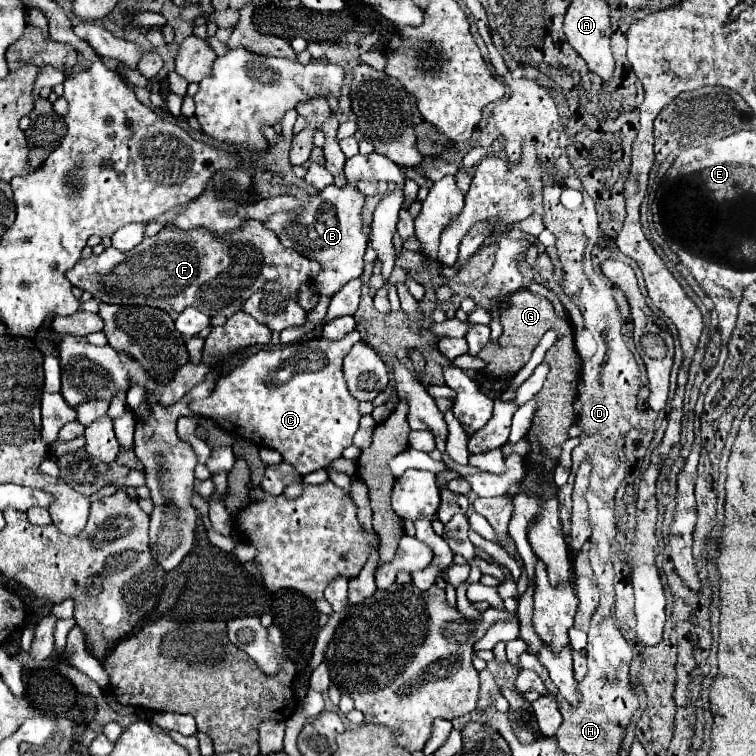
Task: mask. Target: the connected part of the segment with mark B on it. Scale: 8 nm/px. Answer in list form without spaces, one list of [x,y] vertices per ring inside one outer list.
[[[325,136],[323,154],[325,154],[325,168],[335,176],[335,184],[327,186],[323,192],[315,196],[307,196],[305,192],[297,188],[293,190],[283,188],[287,194],[293,194],[295,198],[303,200],[305,212],[301,216],[295,216],[293,212],[275,214],[265,222],[265,226],[271,228],[279,236],[285,248],[293,248],[299,254],[321,264],[321,272],[313,276],[313,286],[319,290],[319,296],[333,298],[333,294],[337,294],[349,280],[359,278],[363,274],[363,254],[367,246],[367,236],[361,232],[361,206],[363,206],[365,196],[361,194],[357,184],[347,182],[343,176],[345,154],[339,148],[337,138]]]

